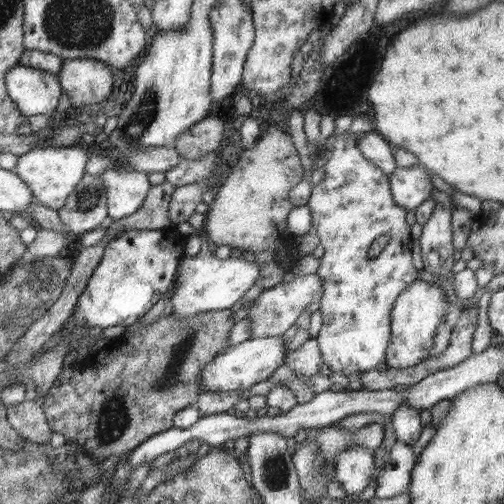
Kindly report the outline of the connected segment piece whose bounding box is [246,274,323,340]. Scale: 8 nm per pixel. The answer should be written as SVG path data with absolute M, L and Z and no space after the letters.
M317 274L302 277L294 277L283 284L278 284L270 289L266 289L259 294L253 304L248 307L246 318L251 320L250 330L252 338L272 338L283 336L287 330L297 322L302 311L305 311L312 303L312 300L319 300L322 295L323 283Z

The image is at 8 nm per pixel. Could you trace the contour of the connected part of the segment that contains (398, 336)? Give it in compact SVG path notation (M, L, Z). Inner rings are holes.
M416 280L394 303L392 310L392 343L386 351L385 362L392 369L410 368L430 358L430 348L434 350L436 330L442 326L440 318L446 312L443 290L437 285Z

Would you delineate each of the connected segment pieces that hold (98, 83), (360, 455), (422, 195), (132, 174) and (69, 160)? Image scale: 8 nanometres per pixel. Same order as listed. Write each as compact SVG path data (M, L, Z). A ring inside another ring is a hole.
M90 58L64 59L58 75L61 76L62 88L65 89L72 106L100 104L100 102L104 102L110 96L110 92L114 88L112 78L114 78L115 72L110 68L110 65L107 65L101 60Z
M354 445L336 455L336 481L346 490L347 496L356 497L364 492L377 475L373 451Z
M422 165L400 168L397 167L389 175L389 185L392 189L393 200L401 208L416 209L424 201L431 199L431 172Z
M131 167L107 169L100 174L106 187L107 214L114 220L132 216L140 210L150 190L149 173Z
M74 147L36 148L18 157L15 172L26 184L38 202L47 208L60 211L66 205L70 193L82 180L86 168L86 151Z

